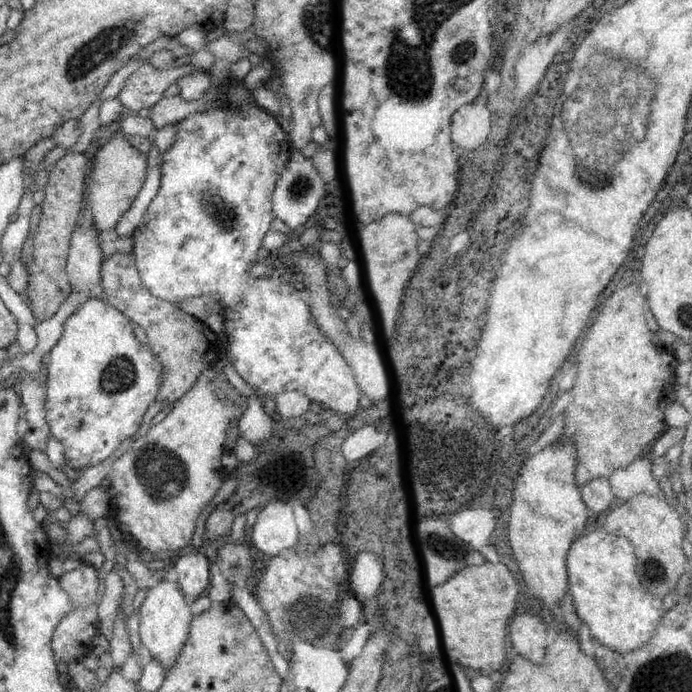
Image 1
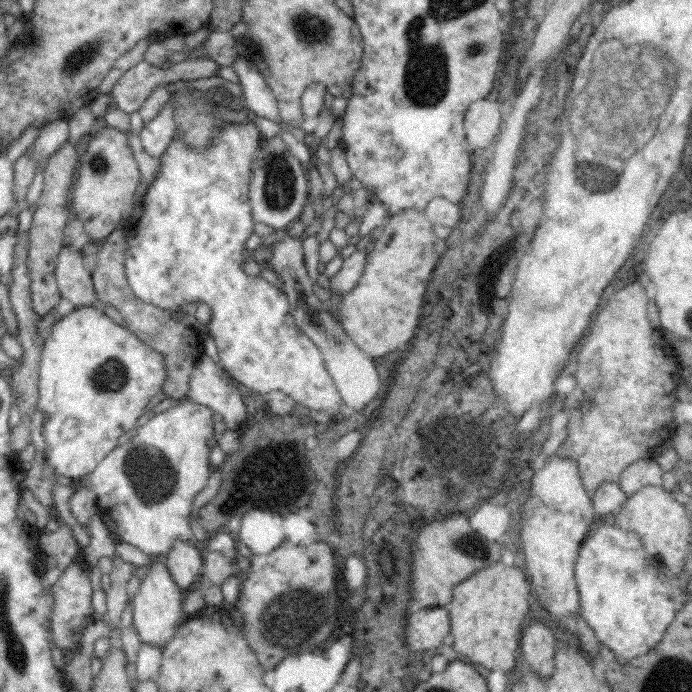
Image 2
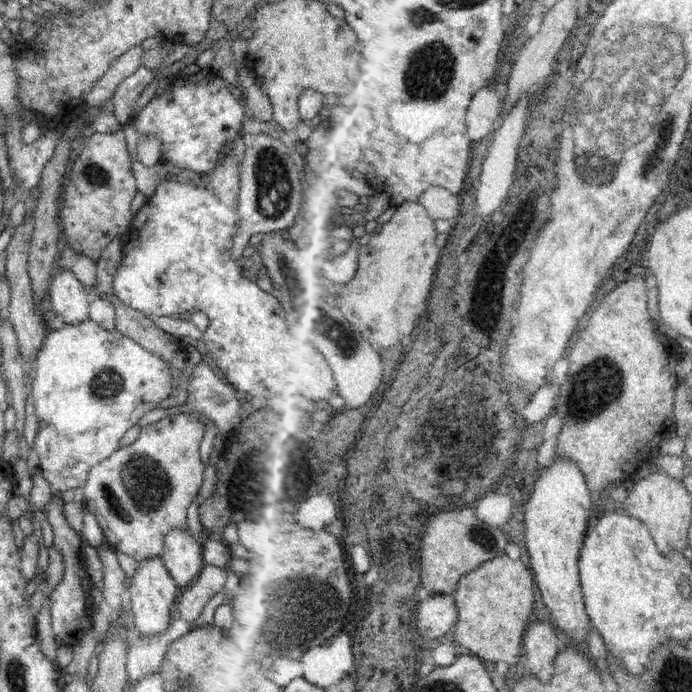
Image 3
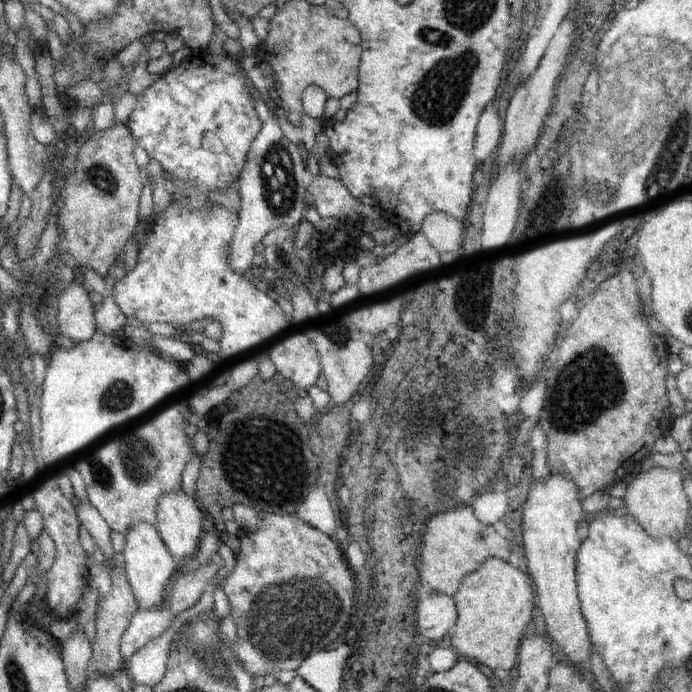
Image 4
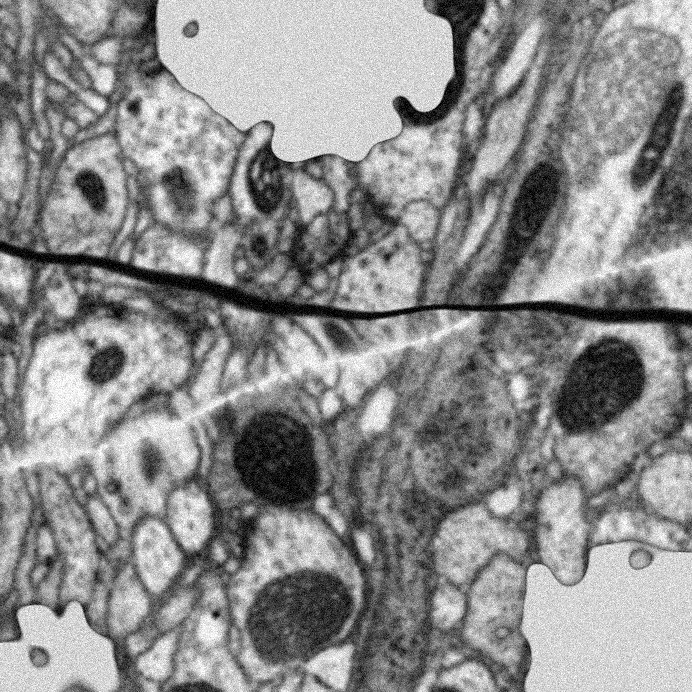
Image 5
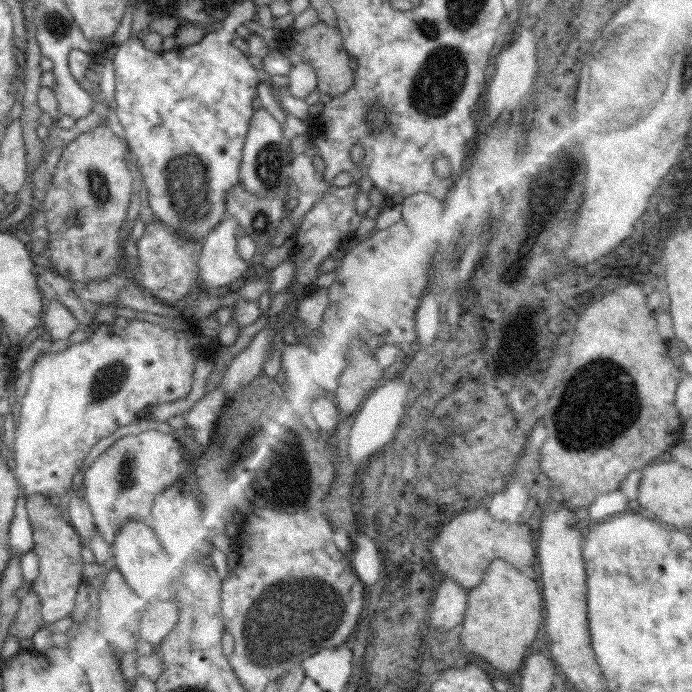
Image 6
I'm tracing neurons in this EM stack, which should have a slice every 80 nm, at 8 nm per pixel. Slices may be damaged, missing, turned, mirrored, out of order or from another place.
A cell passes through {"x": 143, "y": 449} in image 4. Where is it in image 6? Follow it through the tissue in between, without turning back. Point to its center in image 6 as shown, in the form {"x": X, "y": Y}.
{"x": 120, "y": 486}

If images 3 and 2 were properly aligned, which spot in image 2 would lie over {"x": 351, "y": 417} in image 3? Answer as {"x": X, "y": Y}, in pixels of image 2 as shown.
{"x": 349, "y": 425}

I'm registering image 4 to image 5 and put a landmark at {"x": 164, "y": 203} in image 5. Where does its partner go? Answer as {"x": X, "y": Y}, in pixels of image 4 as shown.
{"x": 177, "y": 197}

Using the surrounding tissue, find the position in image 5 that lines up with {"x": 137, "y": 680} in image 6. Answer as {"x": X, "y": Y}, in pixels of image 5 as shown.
{"x": 139, "y": 679}

